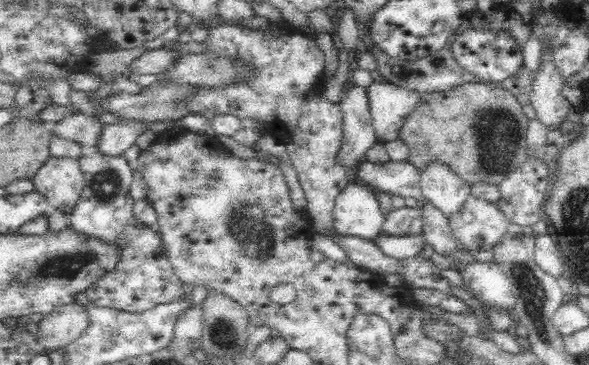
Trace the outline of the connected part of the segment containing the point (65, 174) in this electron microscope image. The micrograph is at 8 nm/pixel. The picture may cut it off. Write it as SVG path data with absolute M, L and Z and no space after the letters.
M52 157L43 166L40 166L40 169L31 180L34 187L36 187L36 191L45 197L48 204L54 209L61 210L66 215L66 225L69 226L70 222L72 222L72 209L80 200L82 190L86 184L84 174L77 160L74 158Z

